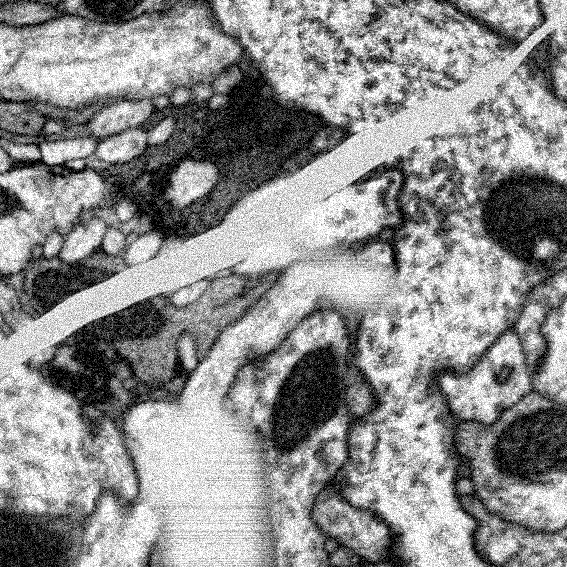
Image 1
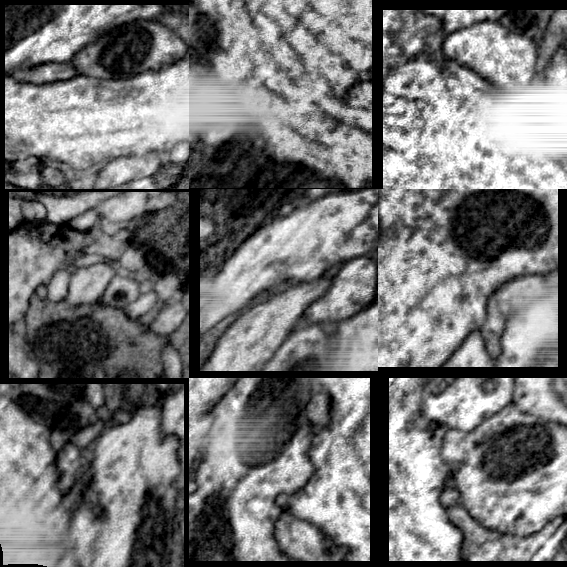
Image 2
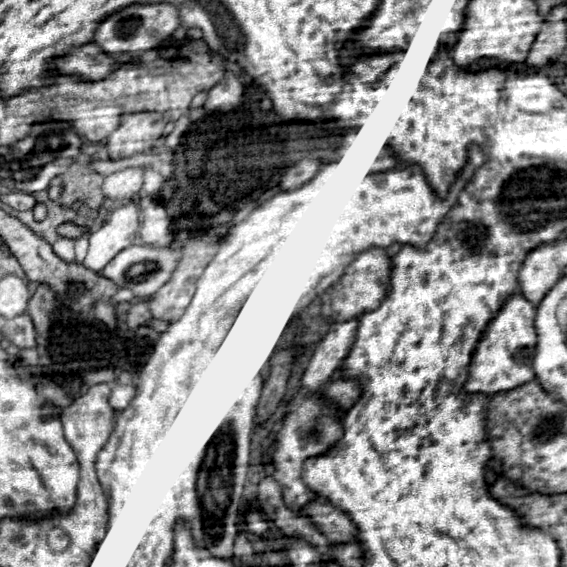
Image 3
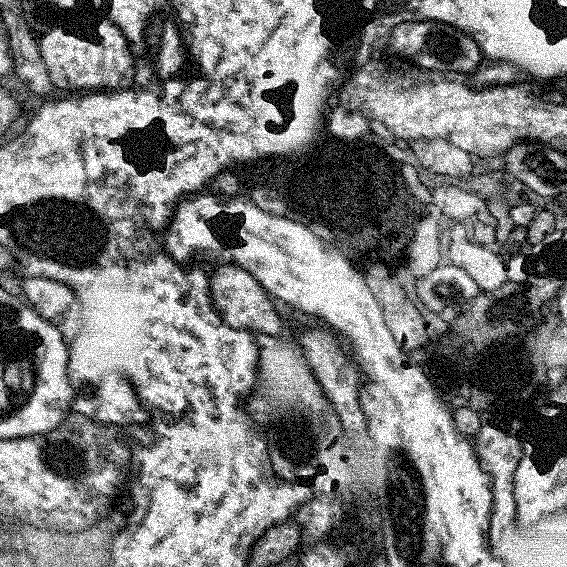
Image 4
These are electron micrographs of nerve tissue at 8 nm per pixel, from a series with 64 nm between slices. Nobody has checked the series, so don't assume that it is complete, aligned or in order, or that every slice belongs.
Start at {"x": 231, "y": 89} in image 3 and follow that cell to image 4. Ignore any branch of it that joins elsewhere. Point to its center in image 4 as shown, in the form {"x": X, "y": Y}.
{"x": 348, "y": 126}

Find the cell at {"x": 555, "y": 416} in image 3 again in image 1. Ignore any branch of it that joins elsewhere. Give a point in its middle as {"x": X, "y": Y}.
{"x": 541, "y": 462}

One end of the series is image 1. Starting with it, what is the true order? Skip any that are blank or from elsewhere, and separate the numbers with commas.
1, 2, 4, 3

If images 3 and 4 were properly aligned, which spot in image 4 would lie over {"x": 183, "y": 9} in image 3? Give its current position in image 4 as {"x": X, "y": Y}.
{"x": 386, "y": 30}

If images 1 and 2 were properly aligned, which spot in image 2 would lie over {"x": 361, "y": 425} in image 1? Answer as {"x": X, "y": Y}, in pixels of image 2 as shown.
{"x": 330, "y": 440}

